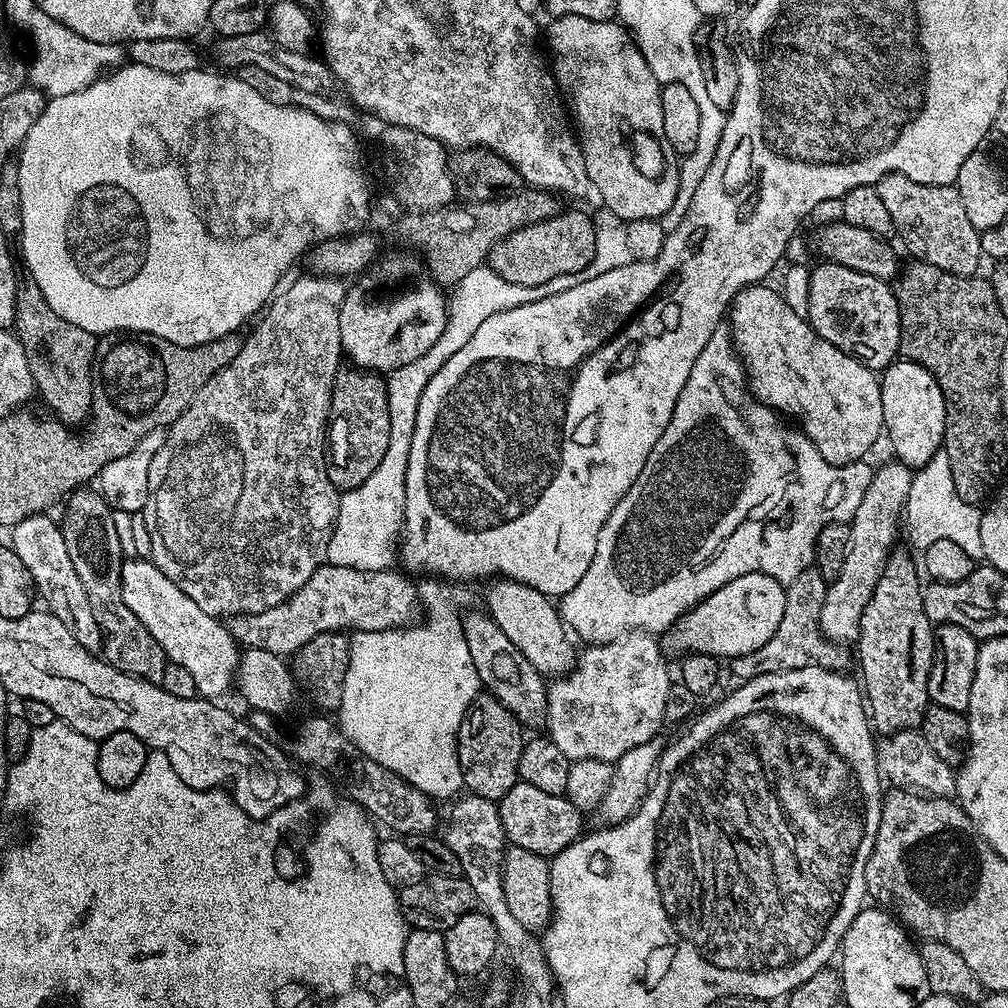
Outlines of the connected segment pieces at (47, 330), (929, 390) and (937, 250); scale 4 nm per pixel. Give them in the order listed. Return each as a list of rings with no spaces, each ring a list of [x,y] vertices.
[[[13,259],[12,265],[19,274],[14,331],[22,342],[22,350],[26,350],[36,392],[48,403],[47,411],[55,419],[69,426],[83,425],[92,415],[92,370],[96,363],[97,337],[82,330],[82,326],[74,326],[74,322],[66,322],[66,318],[58,318],[58,314],[50,310],[50,302],[42,298],[42,290],[38,290],[38,282],[25,270],[23,259]]]
[[[897,358],[883,369],[880,376],[880,389],[882,390],[882,418],[884,419],[884,432],[886,440],[892,443],[892,452],[899,463],[913,470],[927,469],[929,462],[936,452],[941,451],[946,430],[946,402],[942,394],[942,386],[930,374],[930,370],[923,368],[918,362]]]
[[[902,173],[886,174],[874,185],[878,198],[882,198],[886,210],[890,213],[892,227],[895,235],[904,239],[904,244],[913,252],[917,261],[938,266],[938,270],[946,270],[950,274],[959,276],[977,275],[976,268],[982,261],[982,249],[980,247],[980,232],[976,231],[973,223],[966,215],[965,207],[962,206],[962,198],[959,190],[950,184],[923,184],[906,178]]]

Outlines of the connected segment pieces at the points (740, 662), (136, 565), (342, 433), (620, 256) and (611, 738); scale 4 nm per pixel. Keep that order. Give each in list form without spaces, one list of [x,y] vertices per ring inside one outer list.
[[[812,566],[805,568],[802,574],[798,574],[798,578],[794,578],[794,582],[786,585],[786,610],[782,614],[782,622],[778,622],[778,630],[774,630],[774,638],[770,638],[770,642],[766,642],[766,646],[762,646],[757,652],[735,657],[731,661],[737,681],[753,680],[761,672],[785,672],[801,667],[800,648],[808,655],[807,659],[815,662],[819,668],[847,669],[849,649],[822,638],[820,607],[824,605],[825,587],[825,580]]]
[[[125,559],[120,570],[120,589],[126,606],[130,606],[142,626],[150,630],[154,642],[162,646],[165,657],[171,663],[186,666],[201,697],[220,698],[237,679],[241,645],[217,617],[206,614],[202,606],[186,598],[186,594],[182,594],[182,590],[178,590],[178,586],[170,582],[151,559],[138,559]]]
[[[355,366],[341,367],[332,391],[332,411],[328,417],[326,455],[330,482],[341,493],[362,486],[378,462],[386,455],[390,439],[388,386],[383,375]]]
[[[600,210],[600,213],[595,213],[594,223],[596,225],[594,258],[590,266],[586,266],[584,273],[550,278],[550,282],[542,286],[518,286],[494,274],[492,268],[481,266],[470,270],[470,274],[466,274],[466,278],[462,278],[462,282],[458,282],[451,289],[448,321],[446,330],[442,330],[442,338],[438,338],[438,342],[434,342],[434,346],[430,346],[430,350],[426,350],[422,358],[414,358],[414,362],[406,362],[406,367],[412,372],[404,372],[404,380],[396,380],[396,428],[402,428],[396,430],[396,444],[404,444],[404,428],[414,428],[416,425],[416,420],[412,417],[412,396],[422,396],[424,384],[430,382],[430,378],[434,378],[434,374],[438,374],[438,370],[442,370],[442,366],[446,366],[448,359],[458,354],[458,350],[462,350],[466,342],[470,342],[470,337],[478,330],[478,326],[482,326],[482,322],[486,322],[486,318],[491,318],[493,314],[502,314],[502,310],[514,310],[514,306],[526,306],[526,302],[538,302],[585,279],[598,278],[598,274],[602,274],[607,267],[617,268],[632,260],[630,245],[626,242],[625,221],[619,220],[610,211]]]
[[[643,630],[583,650],[571,672],[547,685],[546,734],[570,761],[598,758],[615,762],[626,750],[653,739],[665,723],[666,698],[674,683],[668,677],[669,661],[661,641]]]

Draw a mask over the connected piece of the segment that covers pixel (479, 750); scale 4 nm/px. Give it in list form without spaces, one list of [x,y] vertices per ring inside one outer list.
[[[487,690],[475,696],[466,710],[456,735],[456,749],[464,775],[464,788],[471,795],[499,802],[520,779],[518,758],[522,758],[522,746],[526,739],[525,729]]]

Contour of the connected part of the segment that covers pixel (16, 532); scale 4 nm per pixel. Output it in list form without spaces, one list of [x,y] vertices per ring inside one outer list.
[[[37,514],[27,516],[22,522],[11,525],[12,540],[10,546],[26,562],[26,570],[36,583],[36,591],[39,599],[44,600],[43,607],[86,646],[86,650],[94,653],[101,651],[104,639],[100,633],[98,622],[90,610],[90,598],[86,598],[86,586],[82,586],[82,578],[74,571],[74,562],[70,562],[70,550],[66,550],[66,538],[64,529],[59,523],[51,520],[51,515]]]

